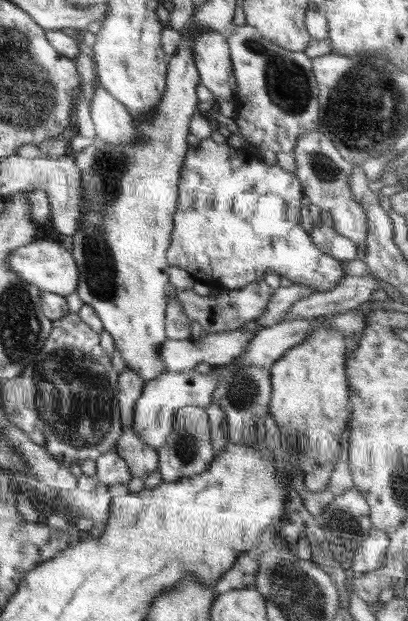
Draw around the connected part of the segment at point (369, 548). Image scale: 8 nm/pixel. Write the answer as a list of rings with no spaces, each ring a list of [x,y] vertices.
[[[373,527],[368,533],[368,537],[362,541],[353,555],[350,568],[353,577],[356,579],[362,574],[379,568],[385,561],[388,546],[389,537],[385,531]]]

